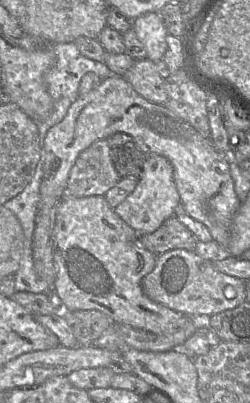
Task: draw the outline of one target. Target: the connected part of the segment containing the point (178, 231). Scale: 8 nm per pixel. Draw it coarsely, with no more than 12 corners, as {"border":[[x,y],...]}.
{"border":[[172,216],[154,232],[139,234],[156,256],[195,251],[198,240]]}

